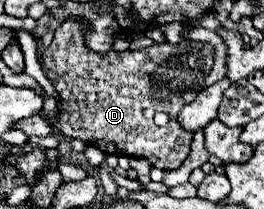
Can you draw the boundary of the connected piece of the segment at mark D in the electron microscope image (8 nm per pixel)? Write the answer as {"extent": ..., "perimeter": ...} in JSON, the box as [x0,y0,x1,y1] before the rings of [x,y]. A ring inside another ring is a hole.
{"extent":[42,17,214,171],"perimeter":[[[68,17],[56,31],[54,41],[44,53],[42,67],[46,71],[46,77],[54,83],[56,91],[60,93],[60,121],[58,127],[64,135],[82,139],[90,143],[92,147],[98,147],[102,153],[110,155],[126,155],[126,157],[144,157],[150,161],[152,167],[158,167],[162,171],[178,169],[182,161],[190,155],[190,143],[194,133],[186,131],[182,125],[178,125],[178,113],[194,101],[194,97],[204,89],[204,79],[210,73],[214,65],[214,47],[208,43],[198,41],[182,41],[178,45],[172,43],[154,43],[148,49],[142,51],[124,51],[124,53],[106,53],[100,55],[92,51],[84,35],[88,31],[88,25],[80,17]],[[164,111],[170,121],[164,127],[154,125],[154,113]]]}

